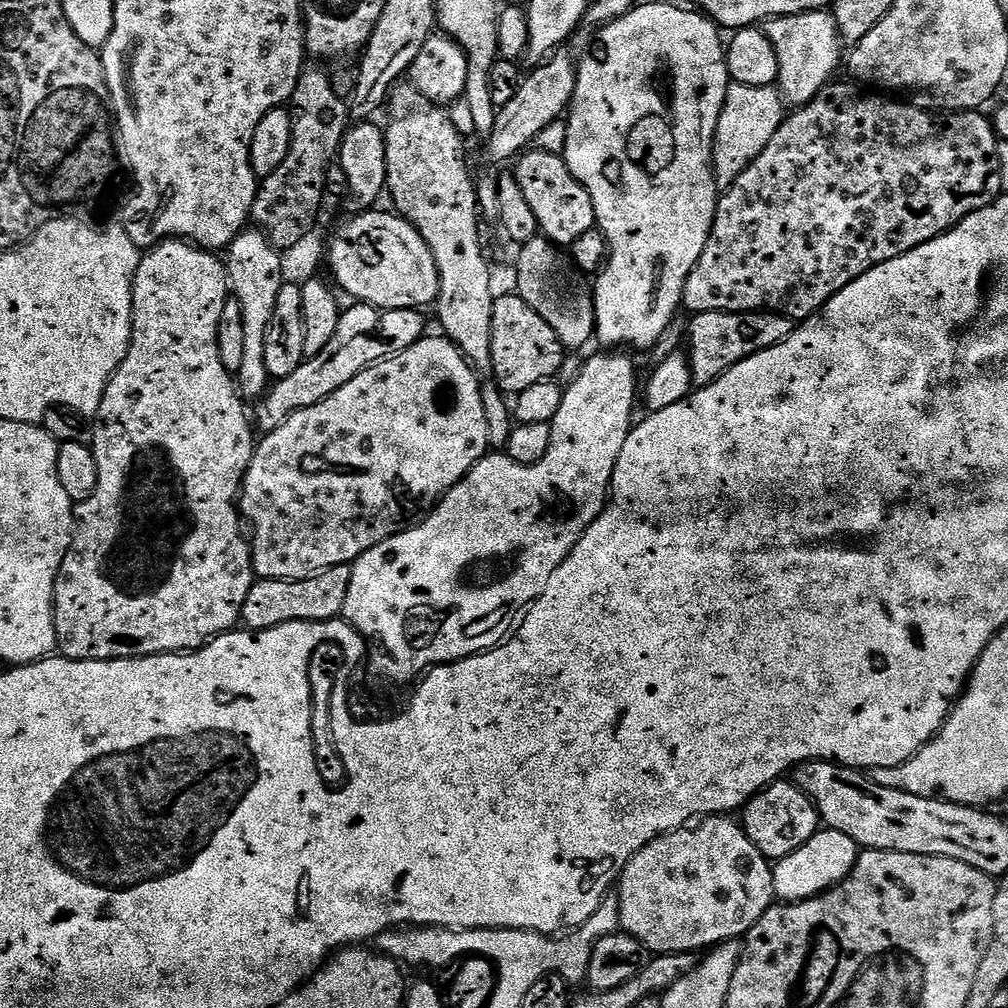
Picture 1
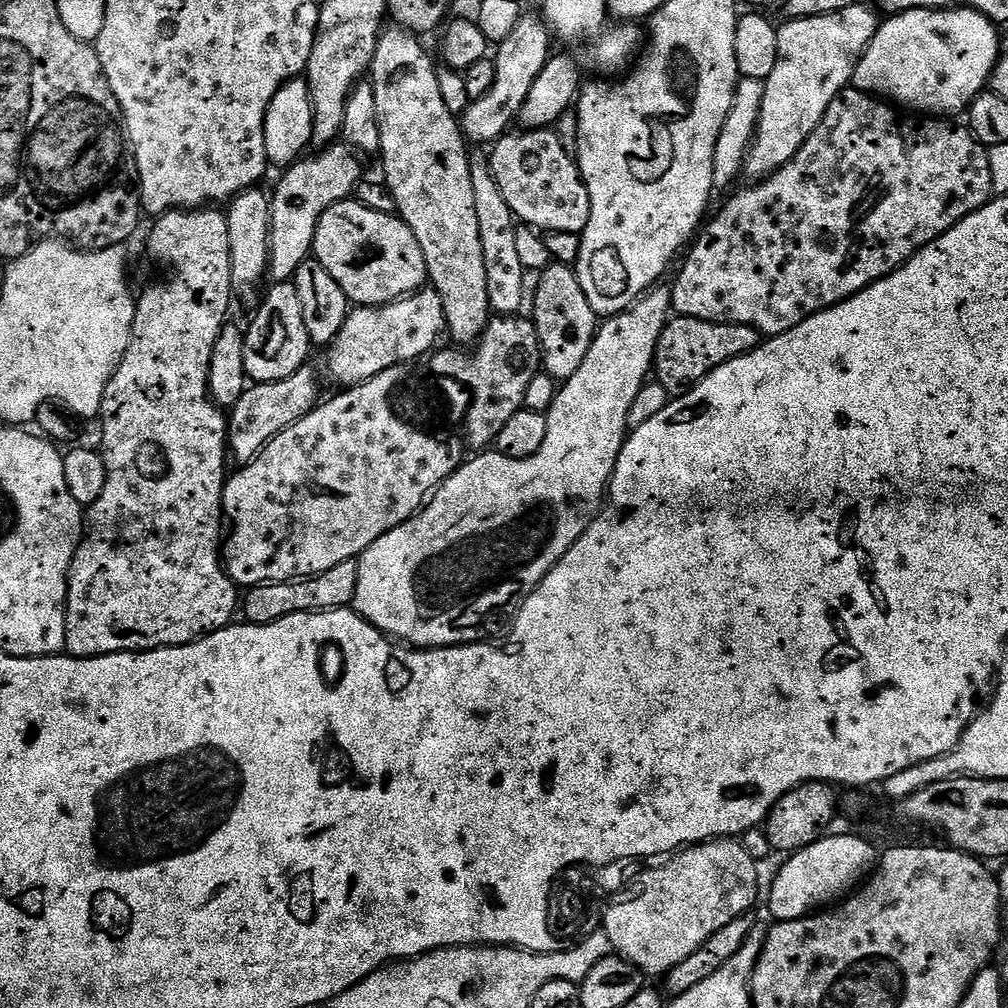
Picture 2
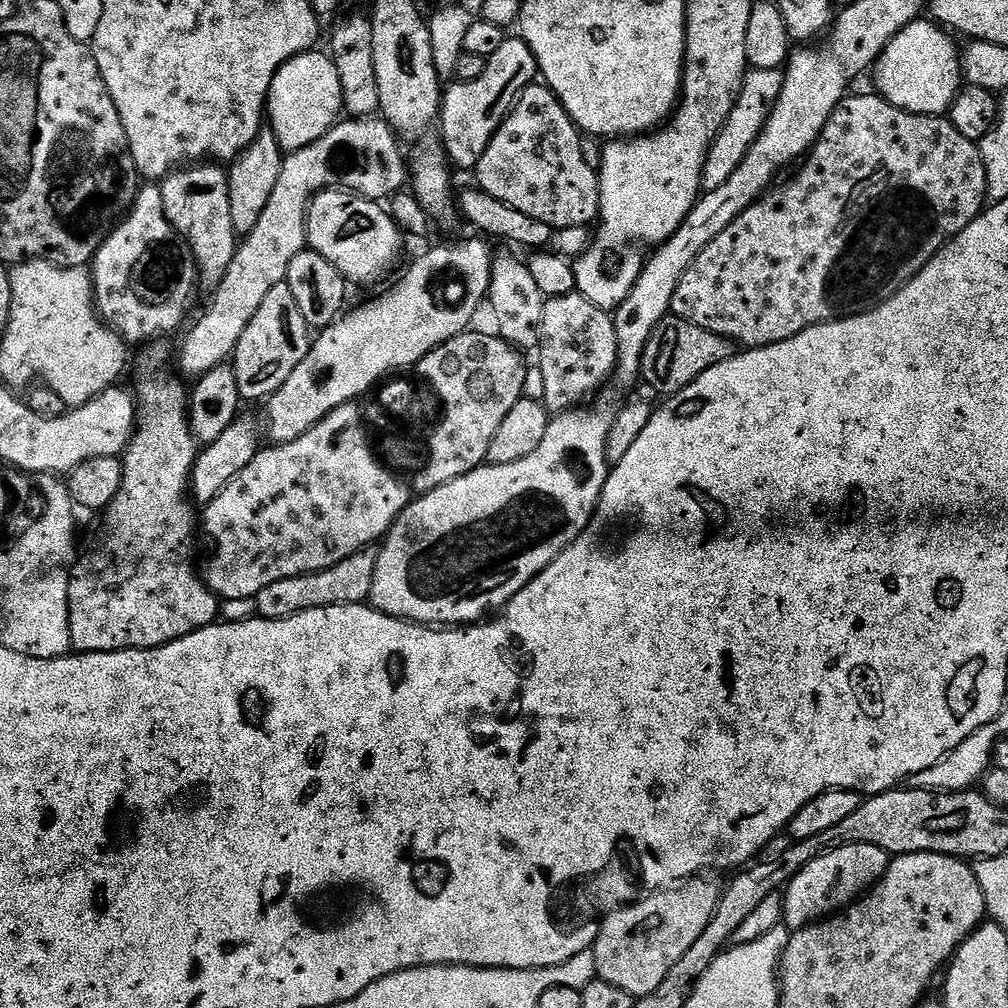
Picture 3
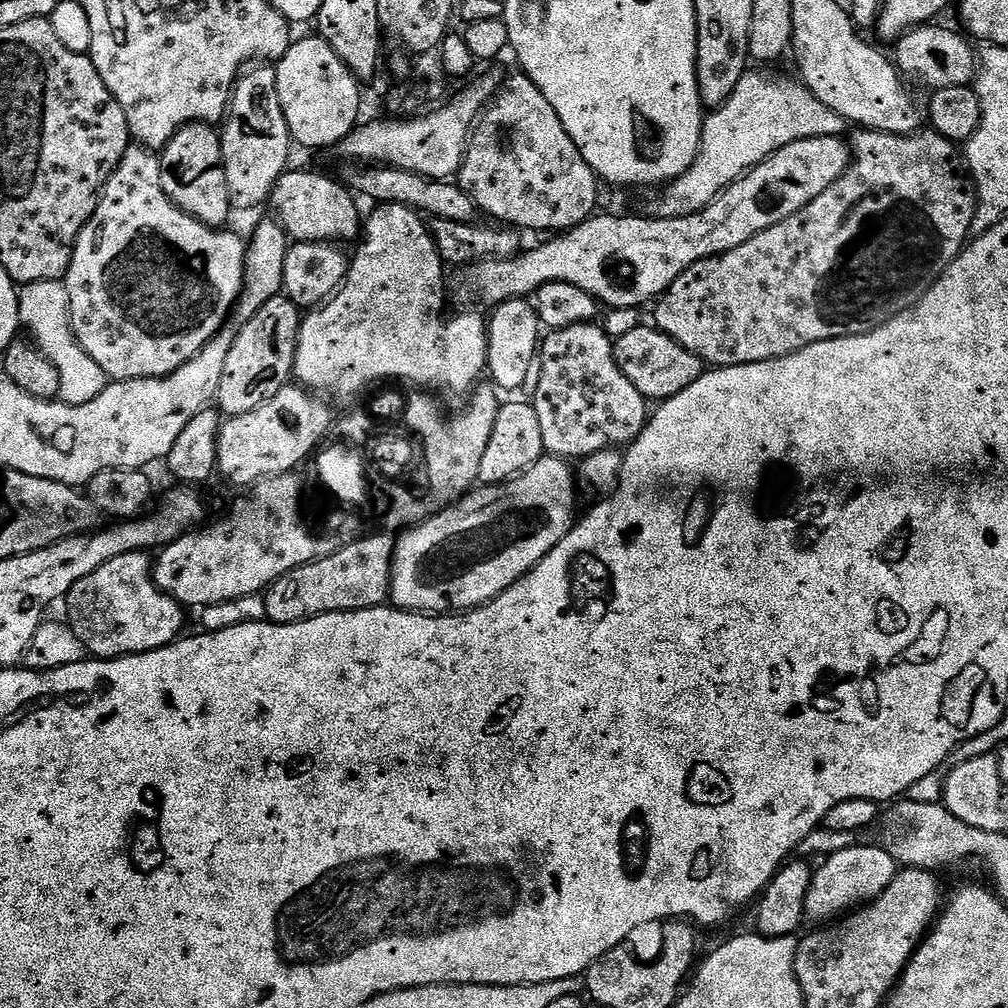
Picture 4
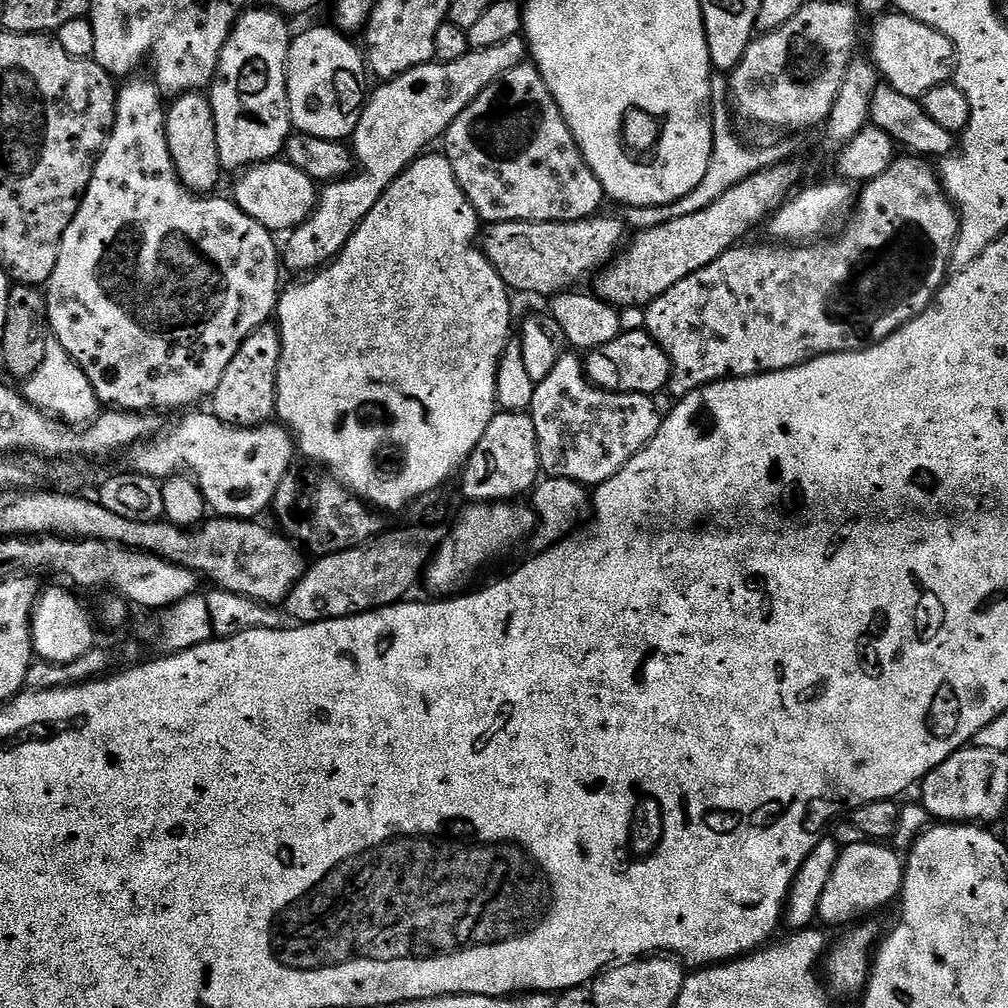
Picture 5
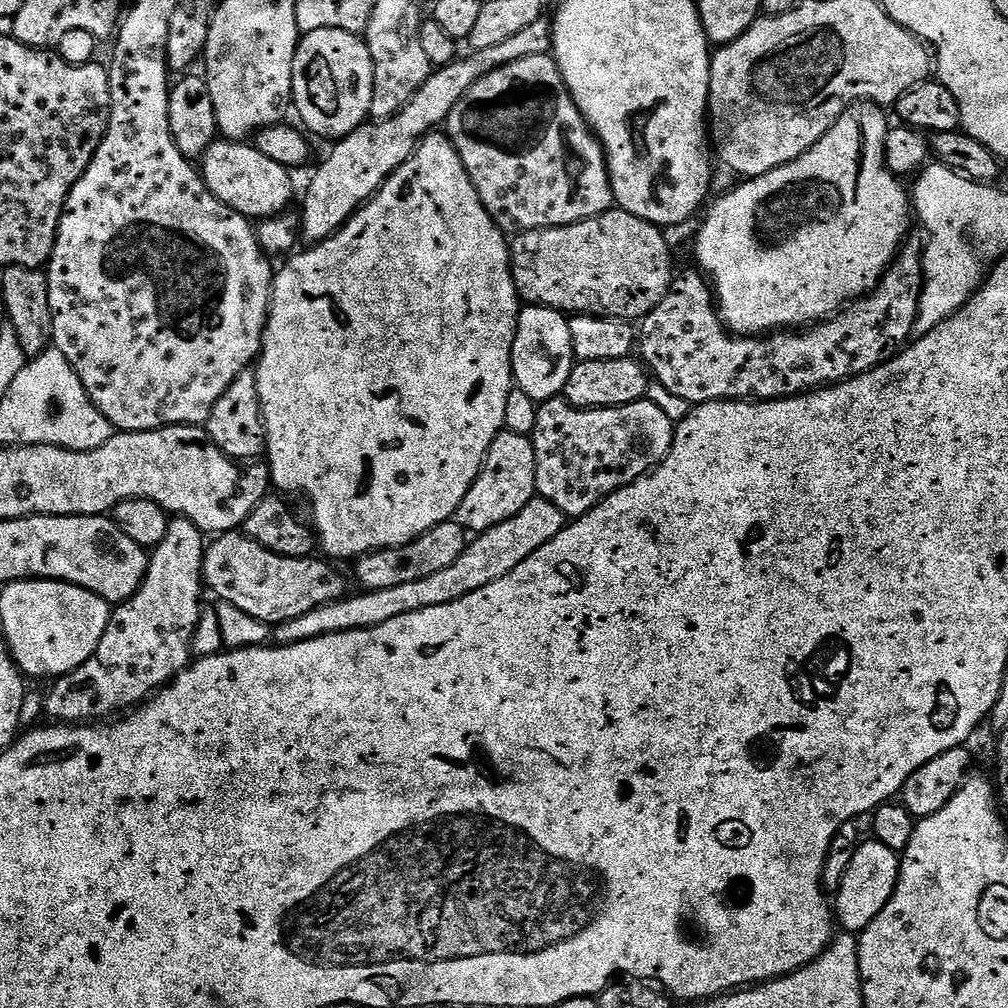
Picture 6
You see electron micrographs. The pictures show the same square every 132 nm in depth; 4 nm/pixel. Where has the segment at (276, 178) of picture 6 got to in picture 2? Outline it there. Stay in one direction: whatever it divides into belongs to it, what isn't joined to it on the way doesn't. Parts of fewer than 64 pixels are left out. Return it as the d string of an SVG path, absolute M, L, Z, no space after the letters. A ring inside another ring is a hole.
M349 198L343 200L340 204L330 206L330 210L326 210L326 214L322 214L322 218L316 223L316 232L312 236L312 252L314 258L322 266L326 266L326 274L330 274L330 278L334 278L334 282L338 282L338 286L342 286L342 290L346 294L349 302L356 306L379 306L381 304L390 304L394 300L400 300L403 296L410 296L413 292L419 292L426 284L426 269L424 267L424 255L418 246L418 242L414 238L414 234L410 230L410 226L406 226L399 215L378 214L378 210L367 208L366 205L357 202L355 199Z

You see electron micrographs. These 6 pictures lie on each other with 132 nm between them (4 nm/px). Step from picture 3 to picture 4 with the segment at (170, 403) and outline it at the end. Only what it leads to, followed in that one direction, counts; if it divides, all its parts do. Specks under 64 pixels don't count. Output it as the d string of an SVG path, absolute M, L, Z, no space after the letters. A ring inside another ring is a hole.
M141 550L113 558L106 566L98 566L94 574L86 574L68 592L66 623L89 657L116 660L137 652L153 652L176 643L185 631L185 605L167 596L152 579L154 564L148 556L147 551Z

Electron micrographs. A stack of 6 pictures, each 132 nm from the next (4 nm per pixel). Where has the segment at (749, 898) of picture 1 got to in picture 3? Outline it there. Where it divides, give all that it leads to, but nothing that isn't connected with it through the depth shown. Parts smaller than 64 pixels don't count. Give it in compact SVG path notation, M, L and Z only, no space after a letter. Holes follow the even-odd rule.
M693 878L653 891L645 900L624 910L613 910L600 921L596 943L590 949L594 954L596 976L633 998L654 994L666 974L670 974L674 962L678 962L682 954L694 946L702 930L706 930L706 922L710 922L718 906L721 885L704 879L708 878Z

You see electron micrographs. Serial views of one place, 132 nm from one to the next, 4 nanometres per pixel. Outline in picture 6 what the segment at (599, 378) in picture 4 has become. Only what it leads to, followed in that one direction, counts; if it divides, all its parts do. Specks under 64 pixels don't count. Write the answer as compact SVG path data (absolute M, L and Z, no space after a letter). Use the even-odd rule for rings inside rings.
M563 398L543 401L538 407L538 422L534 422L532 445L536 459L536 494L546 502L554 502L565 518L585 516L595 504L601 504L622 486L646 476L662 463L672 449L674 420L656 404L641 402L623 404L617 408L575 408Z

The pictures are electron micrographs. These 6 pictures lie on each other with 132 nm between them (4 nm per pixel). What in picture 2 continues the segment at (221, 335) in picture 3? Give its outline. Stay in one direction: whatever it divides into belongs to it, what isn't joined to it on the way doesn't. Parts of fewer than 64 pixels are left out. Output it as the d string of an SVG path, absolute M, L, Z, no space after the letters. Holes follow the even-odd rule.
M343 142L328 145L317 156L301 158L283 173L270 196L272 221L268 239L268 276L276 282L288 282L295 277L298 266L309 259L316 223L330 206L349 199L359 186L361 157Z

